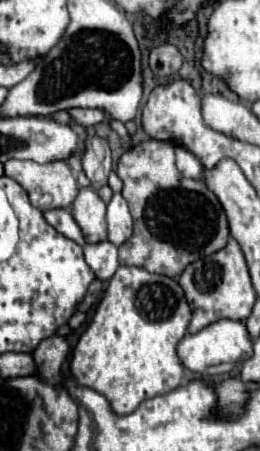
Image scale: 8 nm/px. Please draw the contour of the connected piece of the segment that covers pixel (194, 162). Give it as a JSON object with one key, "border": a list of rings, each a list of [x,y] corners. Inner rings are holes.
{"border":[[[177,147],[177,169],[185,175],[185,177],[193,177],[193,179],[203,179],[203,165],[199,163],[199,159],[187,151],[185,147]]]}

